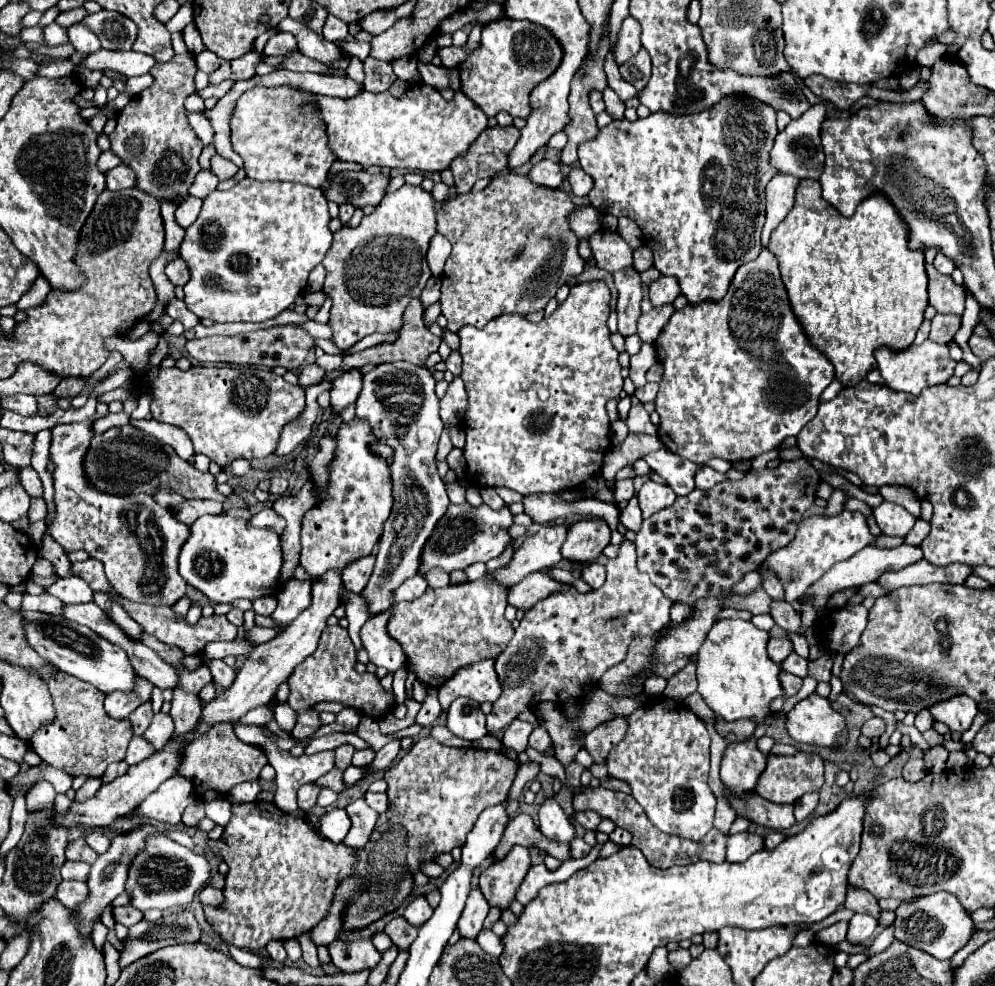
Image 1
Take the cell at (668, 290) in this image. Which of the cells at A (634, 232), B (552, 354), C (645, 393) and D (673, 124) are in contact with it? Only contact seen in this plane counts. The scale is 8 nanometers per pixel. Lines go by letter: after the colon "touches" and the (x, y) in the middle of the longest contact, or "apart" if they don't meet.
A: apart
B: apart
C: apart
D: touches (675, 277)

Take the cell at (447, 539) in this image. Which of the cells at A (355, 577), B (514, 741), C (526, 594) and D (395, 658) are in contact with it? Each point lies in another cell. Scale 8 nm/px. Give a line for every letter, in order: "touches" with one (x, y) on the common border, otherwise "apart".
A: apart
B: apart
C: apart
D: apart

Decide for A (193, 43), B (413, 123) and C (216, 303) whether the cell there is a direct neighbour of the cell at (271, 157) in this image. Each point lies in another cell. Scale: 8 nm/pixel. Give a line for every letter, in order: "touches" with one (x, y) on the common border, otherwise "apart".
A: apart
B: touches (325, 127)
C: touches (283, 180)

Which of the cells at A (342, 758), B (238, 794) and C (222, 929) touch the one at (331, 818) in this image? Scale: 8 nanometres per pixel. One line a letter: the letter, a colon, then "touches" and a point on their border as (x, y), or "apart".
A: apart
B: apart
C: touches (329, 840)

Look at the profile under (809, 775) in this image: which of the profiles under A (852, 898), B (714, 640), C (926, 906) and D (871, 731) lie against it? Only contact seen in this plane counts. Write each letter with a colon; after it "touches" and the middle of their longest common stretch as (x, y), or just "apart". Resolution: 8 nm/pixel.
A: apart
B: apart
C: apart
D: apart

